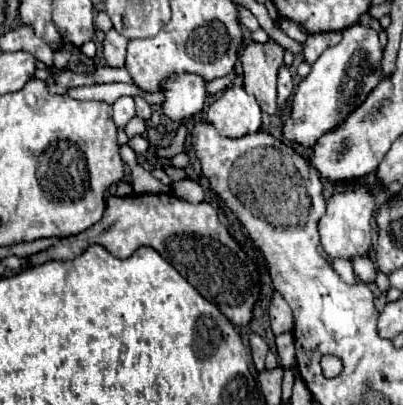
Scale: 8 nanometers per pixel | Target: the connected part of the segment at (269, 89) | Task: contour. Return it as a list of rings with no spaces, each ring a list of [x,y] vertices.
[[[276,40],[264,44],[248,44],[240,52],[240,62],[244,68],[244,90],[252,94],[262,112],[276,114],[276,74],[284,64],[284,48]]]

